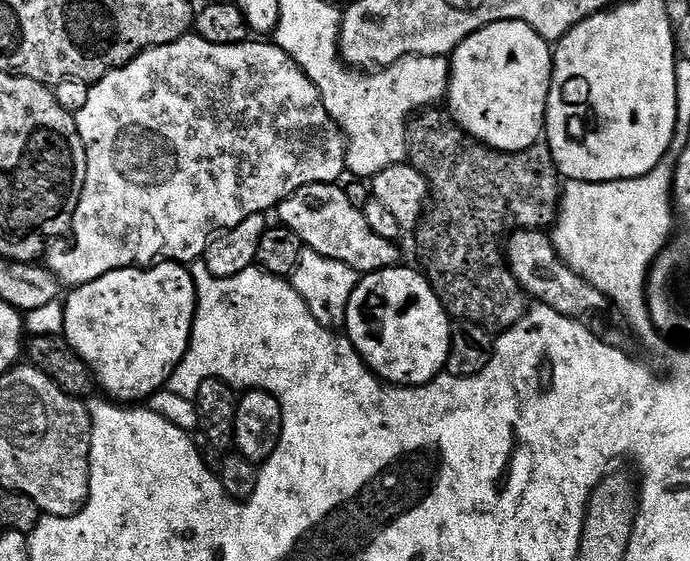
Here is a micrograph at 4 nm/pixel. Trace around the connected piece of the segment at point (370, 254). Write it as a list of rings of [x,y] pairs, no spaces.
[[[339,183],[302,186],[302,190],[283,200],[278,206],[279,212],[279,223],[294,230],[307,247],[324,256],[346,261],[358,273],[377,272],[393,267],[399,261],[396,260],[400,256],[397,245],[370,230],[370,222],[366,222],[362,208],[350,202]]]

